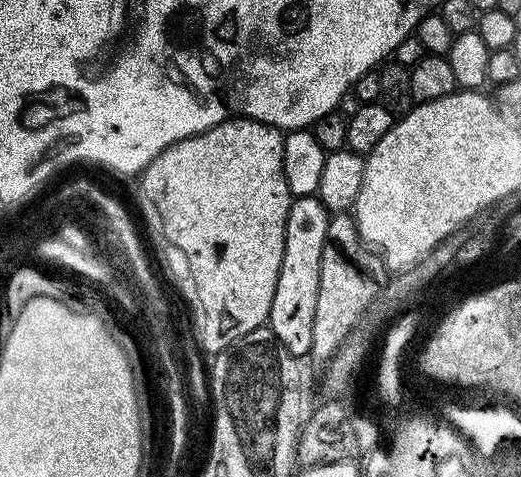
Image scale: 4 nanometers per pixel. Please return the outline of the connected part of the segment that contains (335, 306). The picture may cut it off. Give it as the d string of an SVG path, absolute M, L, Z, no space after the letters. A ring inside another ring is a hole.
M336 212L328 222L328 234L324 254L320 258L320 294L316 294L316 318L312 326L313 359L328 362L336 350L348 338L348 332L355 326L364 310L380 295L377 284L358 264L353 264L346 256L358 256L364 251L358 227L350 212Z

